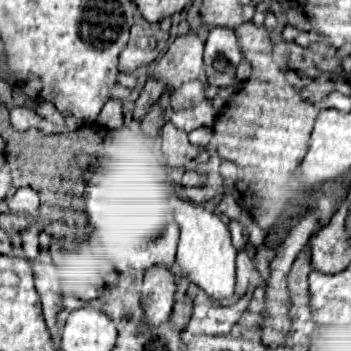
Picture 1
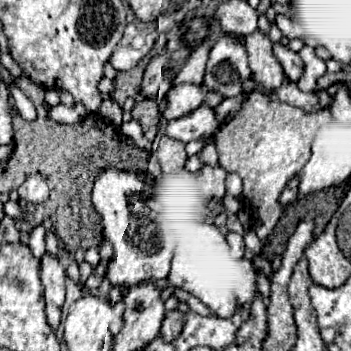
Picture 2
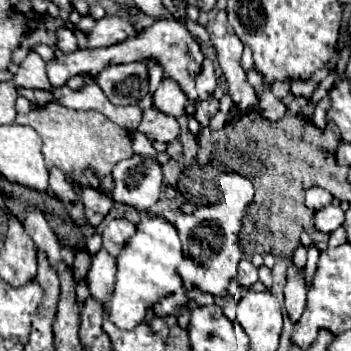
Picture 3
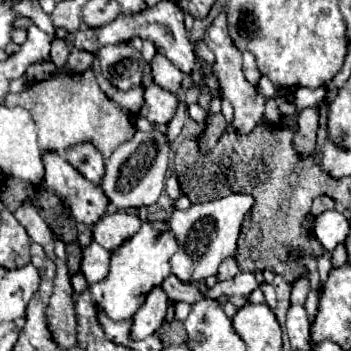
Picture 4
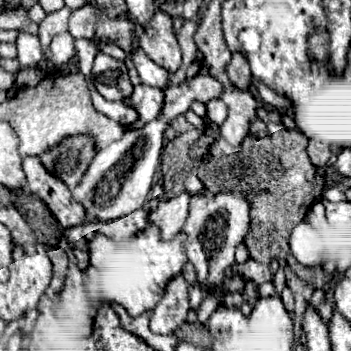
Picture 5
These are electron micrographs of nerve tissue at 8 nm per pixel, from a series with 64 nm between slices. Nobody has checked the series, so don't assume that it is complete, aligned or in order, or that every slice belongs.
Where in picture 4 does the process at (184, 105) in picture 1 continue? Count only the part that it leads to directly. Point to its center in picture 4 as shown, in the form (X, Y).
(166, 75)

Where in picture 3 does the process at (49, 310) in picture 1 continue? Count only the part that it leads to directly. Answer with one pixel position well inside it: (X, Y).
(295, 291)

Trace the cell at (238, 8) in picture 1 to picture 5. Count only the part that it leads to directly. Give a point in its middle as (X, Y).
(82, 23)

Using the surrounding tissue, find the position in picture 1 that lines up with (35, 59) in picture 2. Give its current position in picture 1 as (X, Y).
(32, 67)

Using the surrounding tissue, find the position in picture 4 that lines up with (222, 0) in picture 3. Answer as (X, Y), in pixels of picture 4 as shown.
(216, 11)

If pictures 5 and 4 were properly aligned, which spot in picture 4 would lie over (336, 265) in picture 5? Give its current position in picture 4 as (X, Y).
(324, 278)

